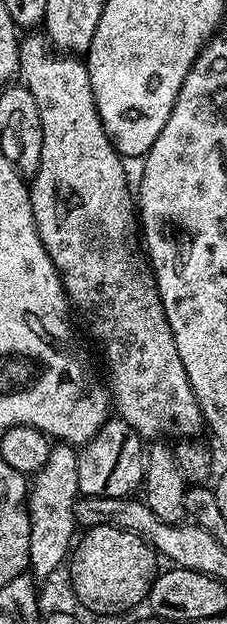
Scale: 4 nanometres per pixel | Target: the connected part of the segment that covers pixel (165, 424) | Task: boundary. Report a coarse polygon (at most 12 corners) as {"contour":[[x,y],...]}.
{"contour":[[21,37],[39,239],[116,416],[206,428],[88,64]]}

